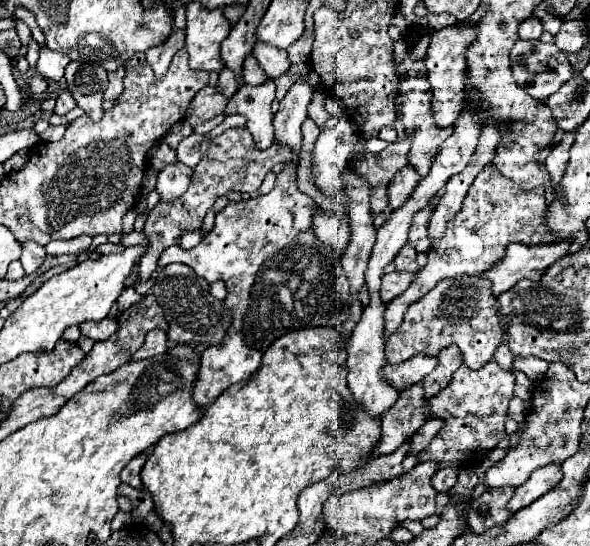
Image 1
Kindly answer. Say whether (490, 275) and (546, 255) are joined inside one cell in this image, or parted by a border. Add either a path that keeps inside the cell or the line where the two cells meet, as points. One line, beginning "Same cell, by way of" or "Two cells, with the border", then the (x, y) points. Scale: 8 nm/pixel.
Same cell, by way of (547, 259)

